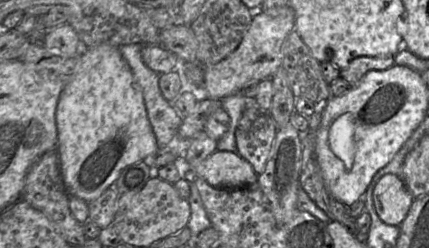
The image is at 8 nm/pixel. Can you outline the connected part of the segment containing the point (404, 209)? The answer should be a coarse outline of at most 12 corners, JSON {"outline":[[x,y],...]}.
{"outline":[[386,174],[373,190],[378,217],[399,226],[413,200],[402,177]]}

